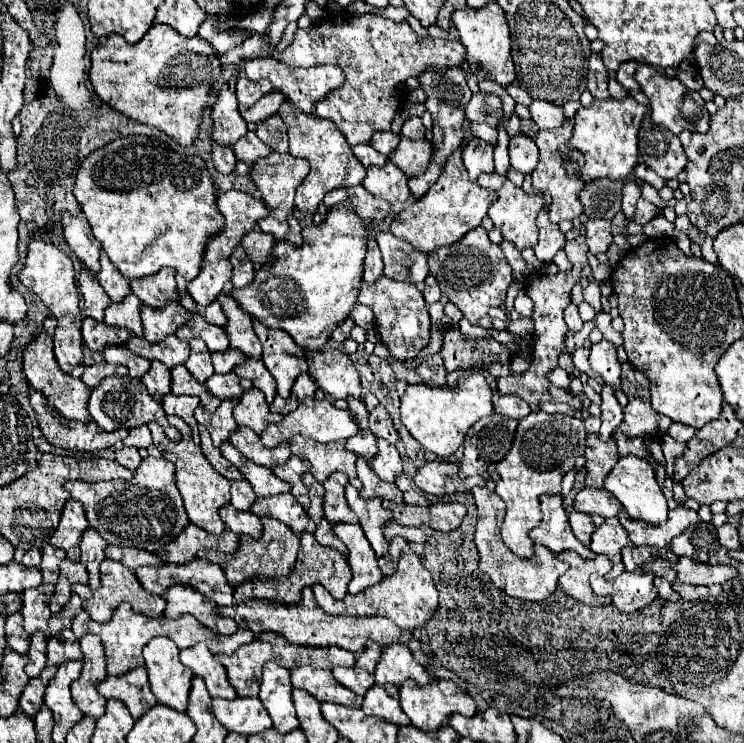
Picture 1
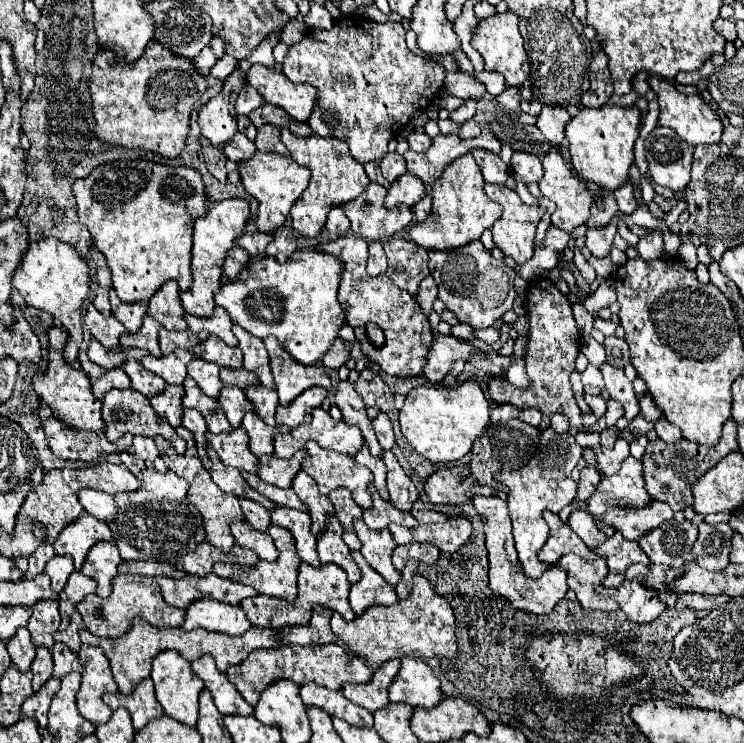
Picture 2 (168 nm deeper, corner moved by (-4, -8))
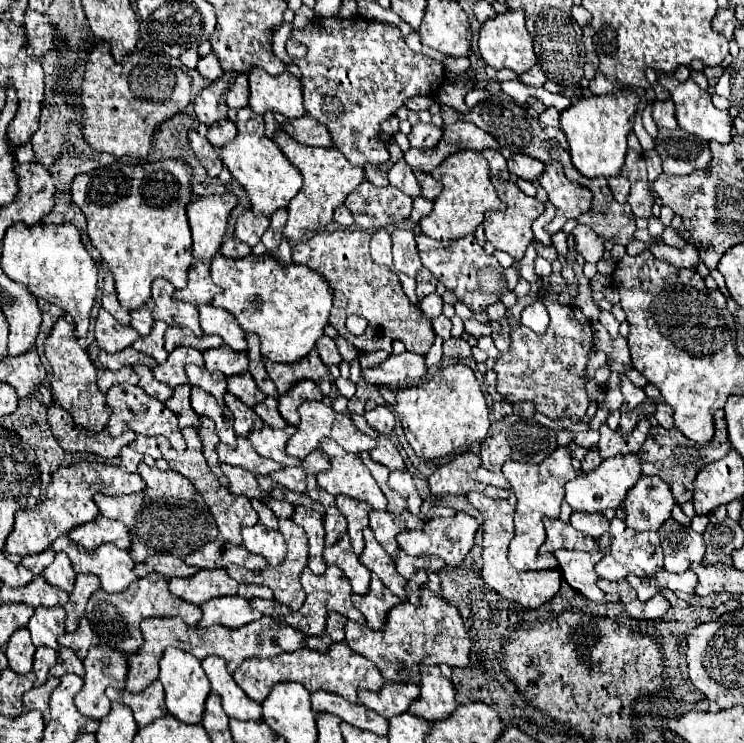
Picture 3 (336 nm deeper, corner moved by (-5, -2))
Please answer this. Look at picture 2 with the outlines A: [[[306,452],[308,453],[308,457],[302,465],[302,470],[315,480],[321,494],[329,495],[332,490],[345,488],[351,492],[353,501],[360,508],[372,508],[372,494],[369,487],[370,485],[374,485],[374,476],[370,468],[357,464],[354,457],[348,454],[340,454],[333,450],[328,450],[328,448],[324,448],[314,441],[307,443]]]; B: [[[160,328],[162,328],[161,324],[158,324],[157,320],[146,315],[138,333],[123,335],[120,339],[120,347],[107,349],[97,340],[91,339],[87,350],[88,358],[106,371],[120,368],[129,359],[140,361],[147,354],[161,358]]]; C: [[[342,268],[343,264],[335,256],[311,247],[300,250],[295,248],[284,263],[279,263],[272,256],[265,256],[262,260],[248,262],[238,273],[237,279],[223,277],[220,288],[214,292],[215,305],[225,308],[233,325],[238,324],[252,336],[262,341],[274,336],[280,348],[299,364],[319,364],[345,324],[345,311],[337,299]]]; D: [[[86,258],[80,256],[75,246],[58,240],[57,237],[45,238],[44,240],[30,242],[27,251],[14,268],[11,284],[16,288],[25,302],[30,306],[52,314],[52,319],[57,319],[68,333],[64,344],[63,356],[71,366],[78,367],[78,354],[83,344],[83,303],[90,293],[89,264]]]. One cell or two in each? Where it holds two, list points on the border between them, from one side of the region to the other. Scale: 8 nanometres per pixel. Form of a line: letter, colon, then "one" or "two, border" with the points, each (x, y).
A: one
B: two, border (119, 347), (137, 347), (147, 353)
C: one
D: one

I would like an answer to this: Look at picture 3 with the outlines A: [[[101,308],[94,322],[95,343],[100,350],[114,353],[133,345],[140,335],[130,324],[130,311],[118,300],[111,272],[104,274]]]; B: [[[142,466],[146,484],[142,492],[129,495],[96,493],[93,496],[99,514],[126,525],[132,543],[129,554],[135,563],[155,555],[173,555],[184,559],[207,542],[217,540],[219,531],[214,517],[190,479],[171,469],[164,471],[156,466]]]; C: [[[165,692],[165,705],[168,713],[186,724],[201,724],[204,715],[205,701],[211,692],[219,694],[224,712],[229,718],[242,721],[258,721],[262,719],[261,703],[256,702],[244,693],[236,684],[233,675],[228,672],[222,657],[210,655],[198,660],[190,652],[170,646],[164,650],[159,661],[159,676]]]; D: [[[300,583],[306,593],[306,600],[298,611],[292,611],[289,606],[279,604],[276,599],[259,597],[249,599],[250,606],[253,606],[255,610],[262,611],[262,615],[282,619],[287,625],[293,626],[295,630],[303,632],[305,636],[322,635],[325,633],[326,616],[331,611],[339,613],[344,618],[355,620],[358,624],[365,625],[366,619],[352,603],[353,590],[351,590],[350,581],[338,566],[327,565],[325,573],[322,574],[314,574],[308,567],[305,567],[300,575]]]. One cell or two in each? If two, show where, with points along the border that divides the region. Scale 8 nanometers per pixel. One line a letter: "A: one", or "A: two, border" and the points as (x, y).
A: two, border (101, 308), (103, 307), (122, 324), (128, 325)
B: one
C: two, border (201, 661), (200, 665), (209, 681), (211, 691)
D: one

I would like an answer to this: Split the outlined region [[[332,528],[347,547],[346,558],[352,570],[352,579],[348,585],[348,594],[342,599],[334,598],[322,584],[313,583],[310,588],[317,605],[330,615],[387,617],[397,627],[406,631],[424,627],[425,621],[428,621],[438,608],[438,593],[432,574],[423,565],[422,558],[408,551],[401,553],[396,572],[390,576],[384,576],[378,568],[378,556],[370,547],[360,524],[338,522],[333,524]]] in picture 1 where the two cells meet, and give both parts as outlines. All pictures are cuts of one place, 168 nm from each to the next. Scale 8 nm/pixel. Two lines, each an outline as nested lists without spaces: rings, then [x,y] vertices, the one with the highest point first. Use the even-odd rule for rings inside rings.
[[[338,522],[333,524],[332,528],[348,550],[346,558],[352,570],[348,593],[351,595],[362,593],[365,588],[379,583],[384,575],[378,568],[378,556],[370,547],[360,524]]]
[[[412,552],[399,555],[396,572],[384,576],[381,581],[362,593],[347,594],[344,598],[334,598],[322,584],[313,583],[310,586],[317,605],[330,615],[345,616],[383,616],[390,618],[397,627],[406,631],[414,631],[417,627],[424,627],[425,621],[433,616],[438,608],[438,593],[431,572],[425,568],[422,558]]]

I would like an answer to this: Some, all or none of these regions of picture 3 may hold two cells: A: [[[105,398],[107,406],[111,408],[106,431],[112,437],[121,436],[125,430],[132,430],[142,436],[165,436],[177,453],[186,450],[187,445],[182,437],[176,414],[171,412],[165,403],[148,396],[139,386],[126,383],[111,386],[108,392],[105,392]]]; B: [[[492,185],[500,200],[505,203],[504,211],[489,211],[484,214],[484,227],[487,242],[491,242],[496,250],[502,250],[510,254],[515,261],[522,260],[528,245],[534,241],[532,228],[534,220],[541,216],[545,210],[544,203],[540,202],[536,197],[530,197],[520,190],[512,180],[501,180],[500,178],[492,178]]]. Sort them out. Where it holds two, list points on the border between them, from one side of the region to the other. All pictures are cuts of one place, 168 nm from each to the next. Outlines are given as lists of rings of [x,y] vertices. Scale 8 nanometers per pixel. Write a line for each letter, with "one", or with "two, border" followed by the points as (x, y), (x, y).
A: one
B: one

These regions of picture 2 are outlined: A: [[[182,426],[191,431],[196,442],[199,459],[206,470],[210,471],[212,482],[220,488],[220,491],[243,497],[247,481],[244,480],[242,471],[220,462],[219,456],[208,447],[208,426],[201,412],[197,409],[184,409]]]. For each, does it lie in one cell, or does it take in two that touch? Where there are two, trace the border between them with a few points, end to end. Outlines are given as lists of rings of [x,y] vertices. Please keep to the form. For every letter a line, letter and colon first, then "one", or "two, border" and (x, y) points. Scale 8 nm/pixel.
A: two, border (207, 446), (206, 450), (209, 453), (211, 470)

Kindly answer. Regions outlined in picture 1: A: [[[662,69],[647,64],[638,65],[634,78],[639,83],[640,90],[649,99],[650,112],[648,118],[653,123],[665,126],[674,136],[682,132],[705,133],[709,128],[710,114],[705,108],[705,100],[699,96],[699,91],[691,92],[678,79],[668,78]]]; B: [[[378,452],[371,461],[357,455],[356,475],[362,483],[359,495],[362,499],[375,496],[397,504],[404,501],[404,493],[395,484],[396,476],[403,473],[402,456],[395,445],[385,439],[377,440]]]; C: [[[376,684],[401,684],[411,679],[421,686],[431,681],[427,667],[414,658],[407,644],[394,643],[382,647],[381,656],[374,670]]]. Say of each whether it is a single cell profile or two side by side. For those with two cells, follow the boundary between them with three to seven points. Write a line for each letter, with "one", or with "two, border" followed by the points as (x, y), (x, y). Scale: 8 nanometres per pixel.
A: one
B: two, border (368, 461), (368, 465), (379, 478), (394, 483)
C: one

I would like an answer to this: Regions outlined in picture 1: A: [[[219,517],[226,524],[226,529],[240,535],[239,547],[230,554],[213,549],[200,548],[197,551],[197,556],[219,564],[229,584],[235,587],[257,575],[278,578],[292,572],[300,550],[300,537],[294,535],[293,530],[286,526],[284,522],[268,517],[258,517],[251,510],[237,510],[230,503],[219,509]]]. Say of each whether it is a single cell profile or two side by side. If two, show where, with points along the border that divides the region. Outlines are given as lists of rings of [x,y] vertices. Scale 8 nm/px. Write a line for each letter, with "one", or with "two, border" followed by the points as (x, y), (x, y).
A: two, border (262, 517), (262, 531), (259, 536), (255, 538), (251, 535), (240, 535)

